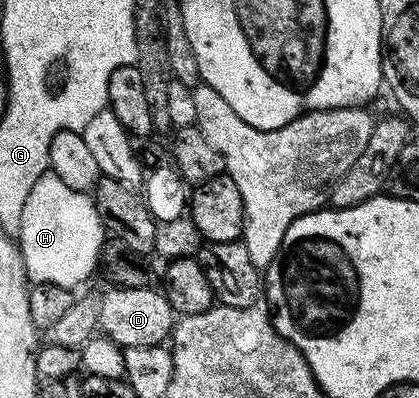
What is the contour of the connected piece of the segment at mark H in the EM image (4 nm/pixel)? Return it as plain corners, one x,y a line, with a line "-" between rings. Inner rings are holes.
42,174
29,192
21,213
17,245
23,254
23,266
32,283
44,282
76,288
100,265
105,227
103,217
95,212
95,200
90,193
69,188
61,176

